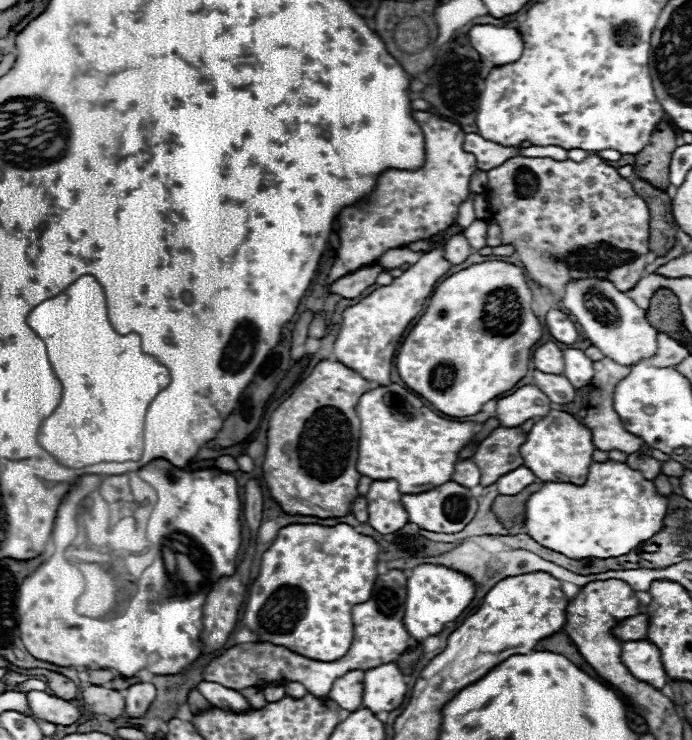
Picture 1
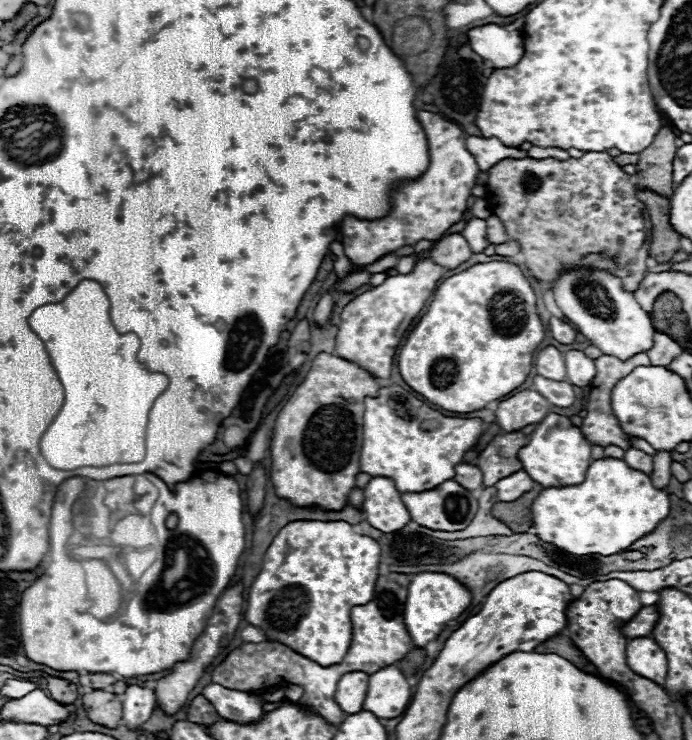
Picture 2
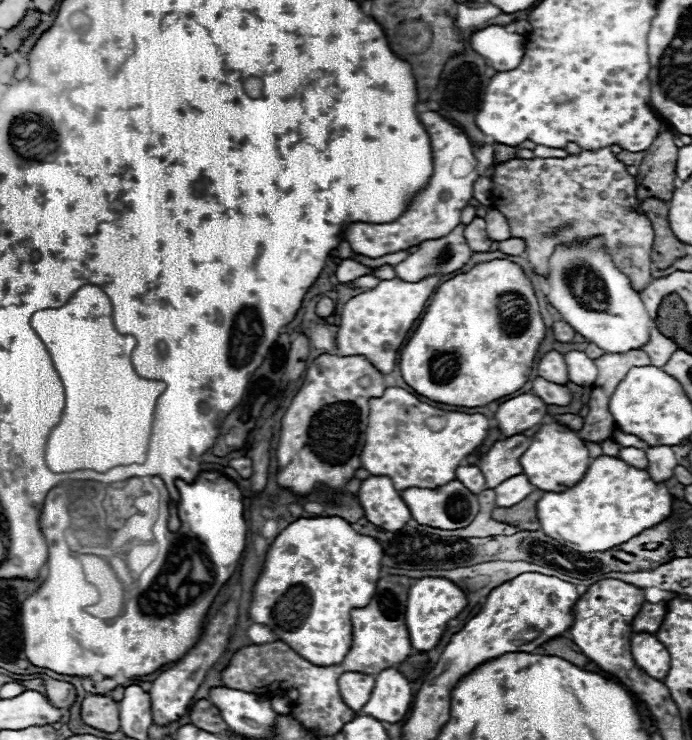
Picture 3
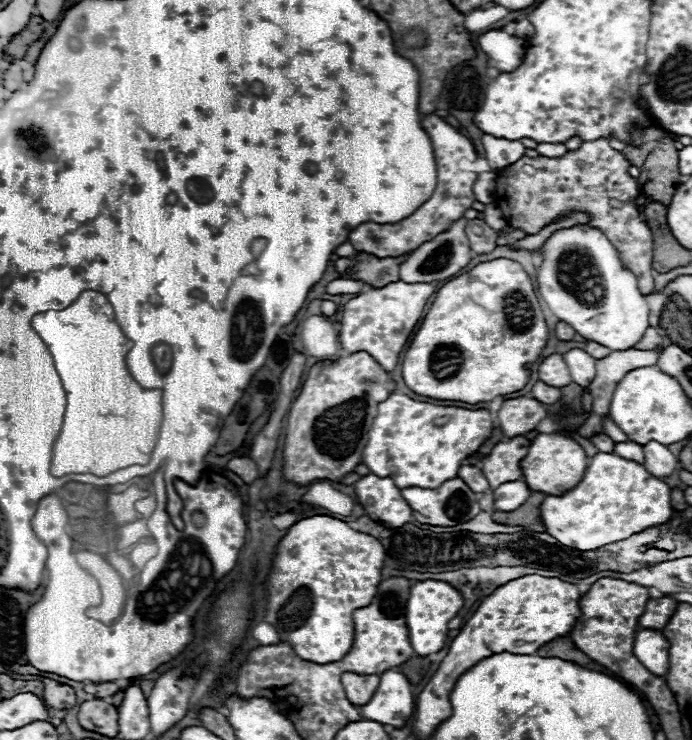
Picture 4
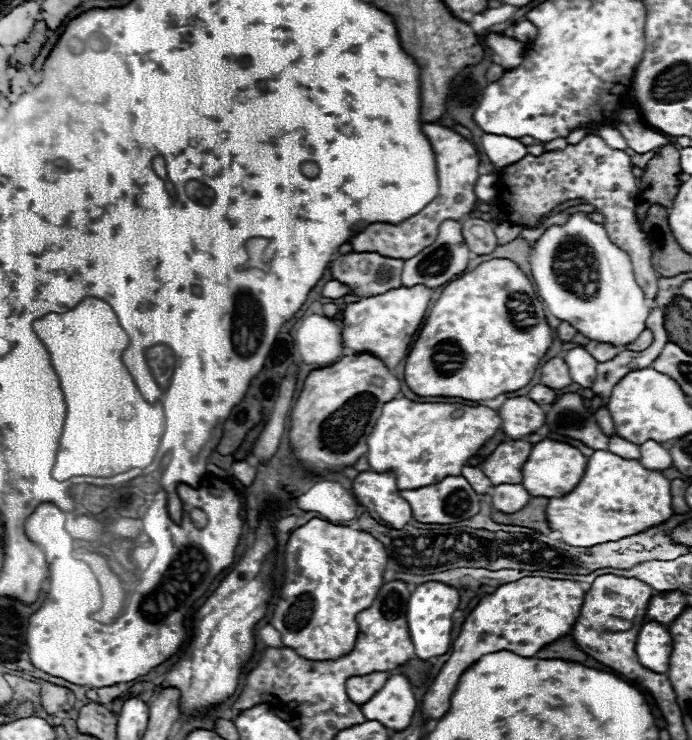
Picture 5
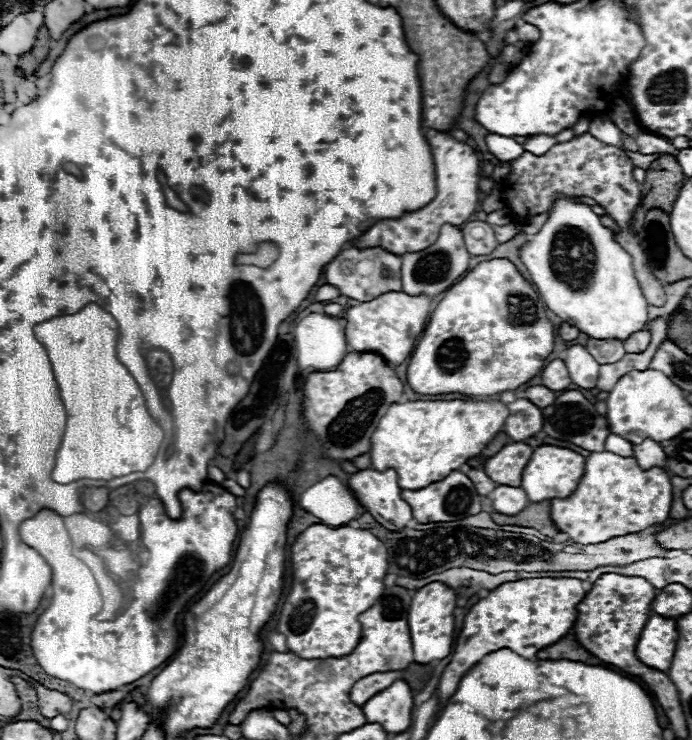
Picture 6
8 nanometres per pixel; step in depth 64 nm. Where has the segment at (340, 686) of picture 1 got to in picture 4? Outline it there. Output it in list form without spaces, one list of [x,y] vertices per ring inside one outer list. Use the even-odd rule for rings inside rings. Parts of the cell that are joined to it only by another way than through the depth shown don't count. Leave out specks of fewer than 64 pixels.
[[[346,672],[342,676],[342,686],[344,686],[344,692],[346,692],[346,698],[354,704],[354,706],[364,706],[364,702],[370,700],[370,695],[366,695],[367,688],[377,688],[380,682],[379,675],[364,676],[364,674],[352,674],[352,672]]]

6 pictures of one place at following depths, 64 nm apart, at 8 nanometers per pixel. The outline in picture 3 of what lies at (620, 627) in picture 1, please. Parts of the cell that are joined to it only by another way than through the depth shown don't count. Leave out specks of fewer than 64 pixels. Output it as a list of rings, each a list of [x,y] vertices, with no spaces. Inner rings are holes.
[[[646,602],[640,610],[640,614],[636,614],[636,618],[632,620],[632,634],[640,634],[640,632],[650,632],[654,634],[666,614],[666,604],[658,602],[658,604],[650,604]]]

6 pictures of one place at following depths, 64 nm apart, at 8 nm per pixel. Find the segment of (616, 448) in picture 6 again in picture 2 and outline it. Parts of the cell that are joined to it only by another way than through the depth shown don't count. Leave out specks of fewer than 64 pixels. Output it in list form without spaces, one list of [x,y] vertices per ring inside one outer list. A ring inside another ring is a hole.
[[[630,448],[624,456],[624,462],[628,462],[628,466],[632,466],[634,470],[644,470],[644,474],[652,474],[654,470],[654,462],[648,454],[644,454],[642,450],[636,450],[636,448]]]

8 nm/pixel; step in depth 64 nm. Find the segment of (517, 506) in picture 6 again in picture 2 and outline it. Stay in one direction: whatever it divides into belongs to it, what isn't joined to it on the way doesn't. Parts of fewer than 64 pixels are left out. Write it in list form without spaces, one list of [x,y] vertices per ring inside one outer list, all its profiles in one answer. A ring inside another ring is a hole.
[[[518,470],[516,474],[510,474],[508,478],[502,478],[496,484],[496,494],[498,494],[498,500],[512,502],[512,500],[520,498],[520,494],[528,492],[532,486],[534,486],[534,480],[528,476],[528,472]]]

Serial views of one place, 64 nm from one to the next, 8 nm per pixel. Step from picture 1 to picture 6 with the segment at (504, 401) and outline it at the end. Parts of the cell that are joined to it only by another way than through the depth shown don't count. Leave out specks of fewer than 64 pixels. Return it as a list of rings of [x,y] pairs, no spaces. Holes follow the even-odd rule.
[[[520,398],[516,402],[510,402],[508,410],[510,410],[510,416],[504,422],[504,432],[512,440],[520,442],[520,440],[526,440],[526,438],[530,438],[530,436],[534,436],[536,432],[542,430],[544,414],[530,400]]]

